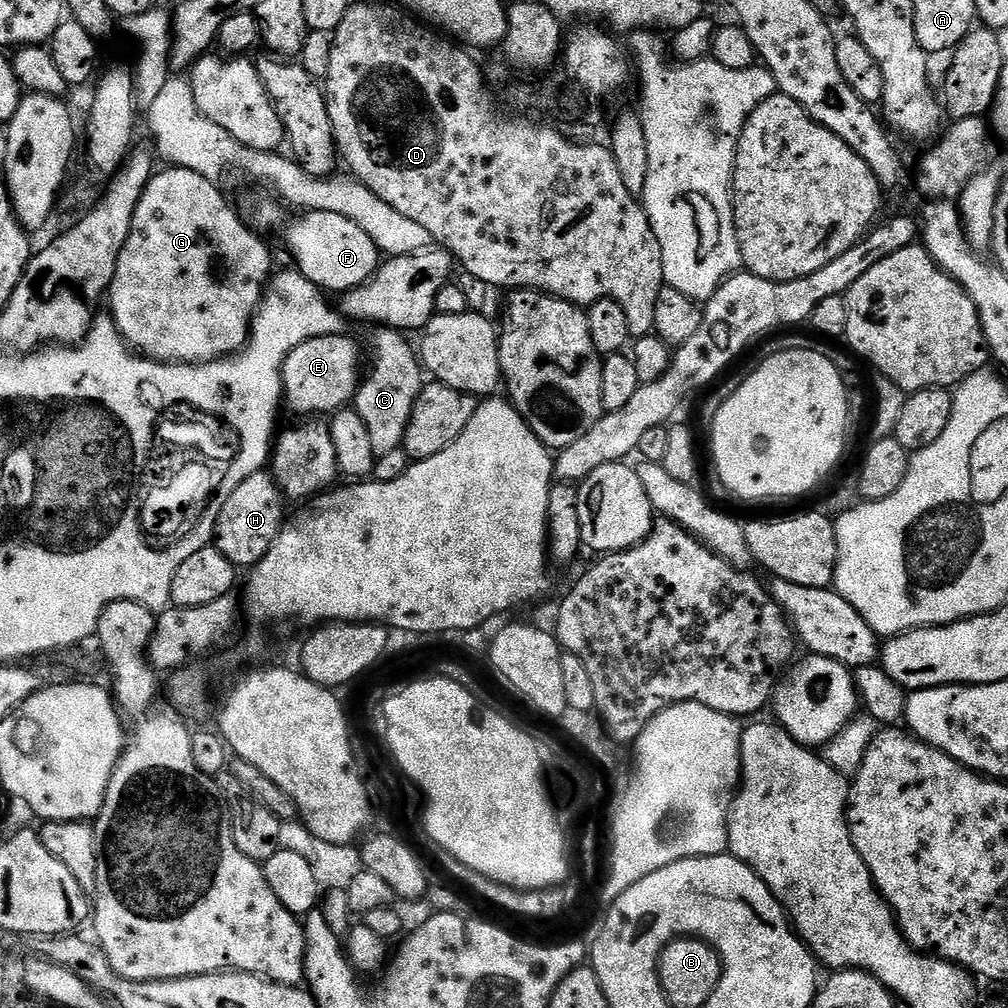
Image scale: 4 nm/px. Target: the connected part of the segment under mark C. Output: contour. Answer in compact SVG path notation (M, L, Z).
M383 326L373 327L362 339L362 348L366 353L366 368L372 373L361 379L356 389L354 407L362 418L366 431L370 434L370 446L375 457L390 454L390 450L398 450L404 443L404 431L408 425L410 414L414 410L416 400L420 397L420 389L426 383L425 373L417 349L405 333Z

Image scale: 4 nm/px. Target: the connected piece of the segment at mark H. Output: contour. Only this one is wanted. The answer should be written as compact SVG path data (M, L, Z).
M267 471L255 472L238 486L238 490L228 492L220 502L214 516L216 524L216 540L214 547L226 554L230 562L238 570L250 570L264 557L266 550L278 538L280 529L284 527L286 500L278 491L271 475Z

